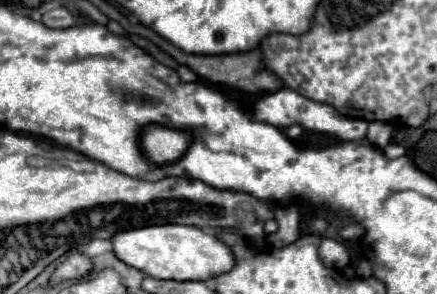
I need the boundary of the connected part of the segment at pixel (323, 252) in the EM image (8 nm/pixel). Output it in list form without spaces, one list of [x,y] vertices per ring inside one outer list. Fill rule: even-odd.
[[[323,239],[319,245],[319,257],[331,269],[345,269],[349,265],[347,249],[335,239]]]

